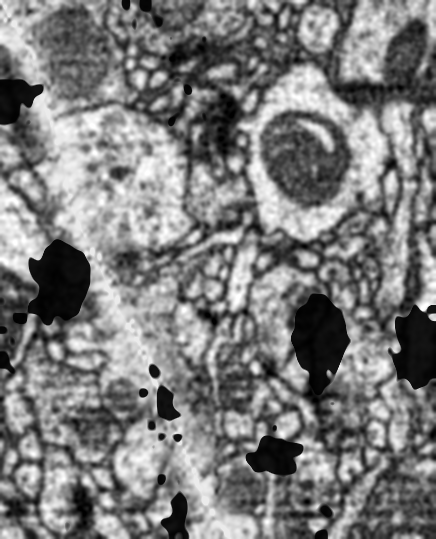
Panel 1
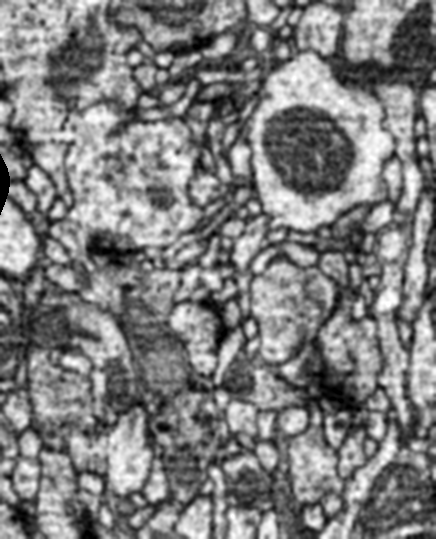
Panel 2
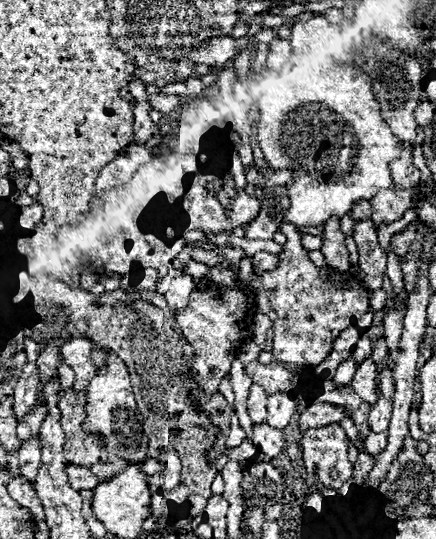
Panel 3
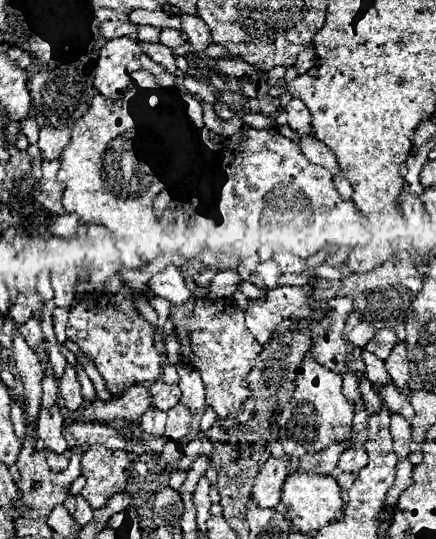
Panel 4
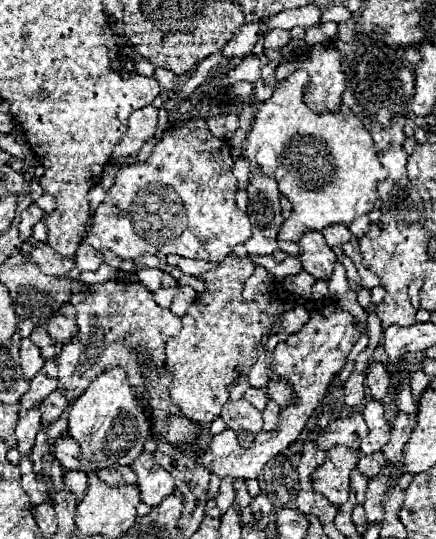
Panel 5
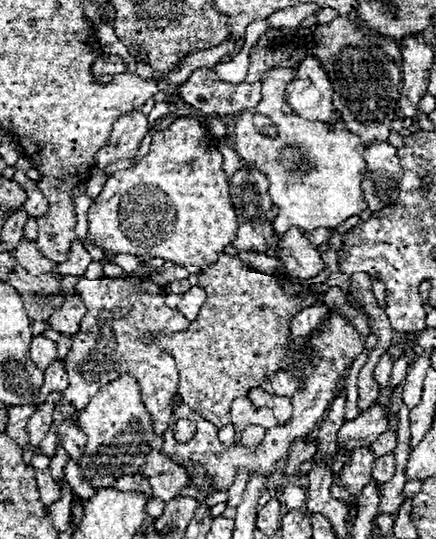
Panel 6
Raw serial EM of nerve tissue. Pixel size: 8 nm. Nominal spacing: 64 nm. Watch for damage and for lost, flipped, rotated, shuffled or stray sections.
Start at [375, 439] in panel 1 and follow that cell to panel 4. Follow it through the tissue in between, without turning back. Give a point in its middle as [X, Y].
[50, 422]

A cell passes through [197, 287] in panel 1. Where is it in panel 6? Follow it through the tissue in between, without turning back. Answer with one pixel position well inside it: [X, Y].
[120, 312]

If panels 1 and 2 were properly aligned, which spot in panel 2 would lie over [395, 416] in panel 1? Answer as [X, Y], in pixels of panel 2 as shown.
[397, 410]

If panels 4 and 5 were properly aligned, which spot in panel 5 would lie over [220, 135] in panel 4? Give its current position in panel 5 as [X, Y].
[224, 135]

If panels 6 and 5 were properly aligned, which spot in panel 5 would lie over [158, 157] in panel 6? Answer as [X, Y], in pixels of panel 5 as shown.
[169, 156]

